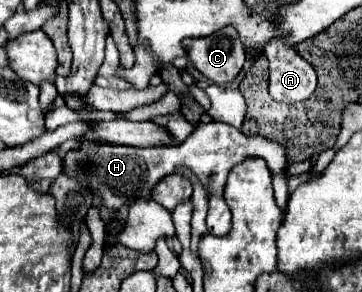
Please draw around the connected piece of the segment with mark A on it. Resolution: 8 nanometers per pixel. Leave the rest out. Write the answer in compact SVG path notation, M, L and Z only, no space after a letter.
M274 39L266 43L264 55L270 61L270 95L280 103L306 101L316 89L316 71L290 45Z

